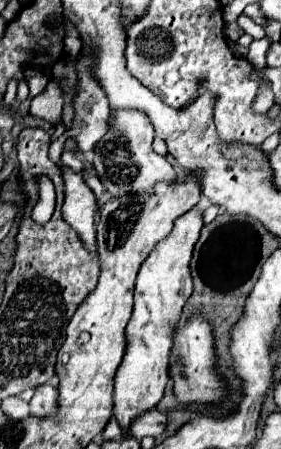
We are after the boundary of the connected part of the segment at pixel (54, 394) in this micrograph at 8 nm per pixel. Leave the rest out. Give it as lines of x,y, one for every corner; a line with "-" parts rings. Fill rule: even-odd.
39,385
33,399
29,401
31,405
31,415
35,417
49,417
57,413
57,399
59,399
59,389
55,385

